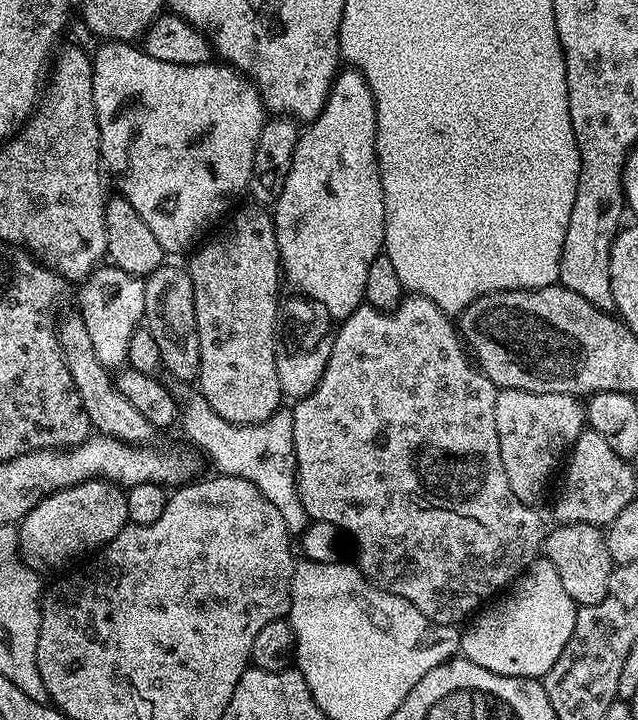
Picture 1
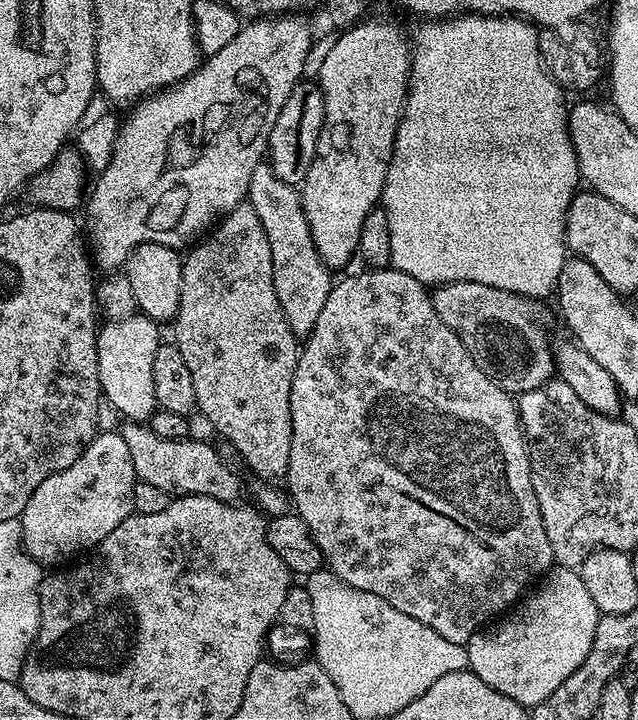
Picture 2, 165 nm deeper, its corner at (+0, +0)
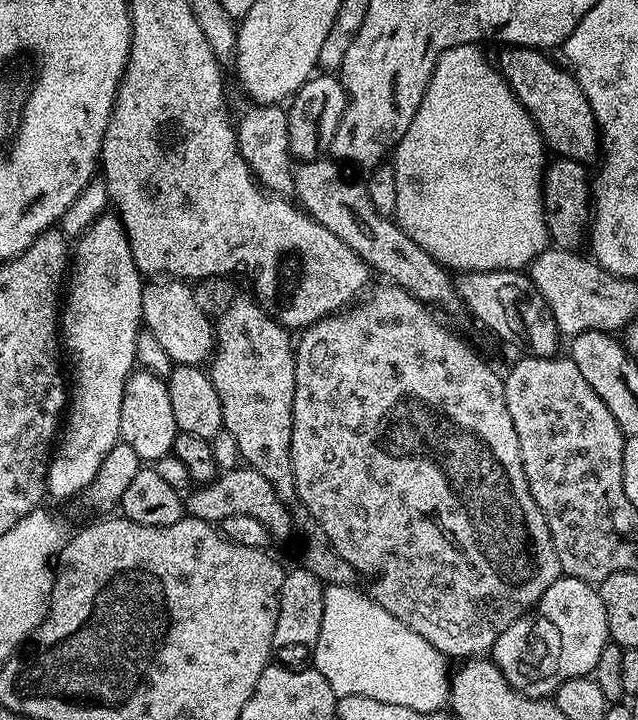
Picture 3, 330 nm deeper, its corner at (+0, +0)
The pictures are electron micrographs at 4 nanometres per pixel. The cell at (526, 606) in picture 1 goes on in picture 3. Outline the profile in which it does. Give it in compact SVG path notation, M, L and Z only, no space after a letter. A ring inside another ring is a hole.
M561 574L550 586L550 590L542 594L531 612L506 626L506 630L498 634L498 642L494 642L490 659L514 690L518 690L523 696L548 698L558 690L558 686L562 686L562 682L595 673L598 658L602 658L602 650L608 643L606 606L602 606L599 591L585 580Z

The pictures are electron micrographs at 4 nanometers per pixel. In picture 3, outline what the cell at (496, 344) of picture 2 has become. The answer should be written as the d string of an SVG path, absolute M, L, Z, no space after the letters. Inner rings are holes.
M332 158L303 161L294 172L294 194L300 198L299 207L326 226L334 238L346 242L354 254L368 263L373 273L381 272L385 281L406 290L425 306L437 304L448 312L456 307L459 309L462 303L456 293L453 275L430 254L426 254L418 242L410 239L395 219L378 214L378 210L374 210L374 202L370 202L367 187L361 181L359 184L356 180L347 180L339 167L341 165Z

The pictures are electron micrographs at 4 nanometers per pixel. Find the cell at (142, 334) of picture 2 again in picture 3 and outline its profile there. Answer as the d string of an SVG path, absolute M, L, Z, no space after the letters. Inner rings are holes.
M145 370L133 371L122 394L122 422L120 439L130 446L142 462L156 462L171 453L177 434L174 410L170 407L170 394L165 377Z

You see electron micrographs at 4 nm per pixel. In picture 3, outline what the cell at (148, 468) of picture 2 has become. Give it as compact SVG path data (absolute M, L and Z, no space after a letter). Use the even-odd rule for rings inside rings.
M247 466L232 468L229 472L221 471L216 479L209 484L201 484L193 487L192 493L186 496L187 515L206 520L209 522L219 522L230 518L230 514L250 514L250 518L258 518L268 529L269 537L284 540L287 536L293 535L292 513L289 505L278 498L274 486L258 474L258 470Z

